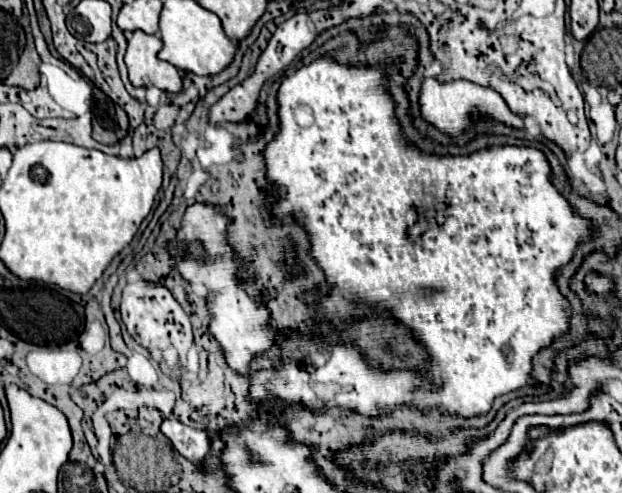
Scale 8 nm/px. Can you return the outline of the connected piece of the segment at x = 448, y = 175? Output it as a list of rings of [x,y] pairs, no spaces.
[[[316,59],[310,65],[298,69],[290,77],[286,77],[278,89],[278,103],[280,103],[280,133],[276,139],[266,147],[264,151],[264,161],[268,165],[268,171],[272,171],[272,177],[278,177],[278,185],[284,189],[284,201],[276,205],[274,213],[276,215],[288,215],[296,213],[306,229],[310,231],[310,241],[312,241],[312,255],[316,257],[318,265],[324,269],[328,281],[334,285],[332,297],[320,301],[324,315],[330,317],[342,317],[342,315],[352,315],[360,311],[360,307],[354,305],[356,301],[366,301],[372,305],[384,305],[394,311],[394,315],[404,321],[424,345],[428,345],[430,357],[432,357],[432,371],[430,379],[432,385],[442,385],[440,391],[428,391],[430,385],[422,379],[418,379],[410,371],[400,371],[400,373],[380,373],[368,367],[362,357],[358,355],[356,349],[338,345],[332,347],[332,355],[324,363],[312,363],[312,361],[286,361],[280,369],[266,369],[260,373],[252,373],[252,387],[250,395],[254,399],[262,399],[266,395],[276,395],[284,401],[304,401],[306,405],[312,407],[322,407],[326,403],[330,405],[342,405],[342,407],[352,407],[360,413],[366,415],[376,415],[376,413],[386,413],[398,403],[414,403],[416,407],[426,407],[426,405],[436,405],[440,409],[446,409],[448,413],[458,413],[464,417],[472,417],[478,413],[486,413],[490,409],[490,403],[496,395],[514,391],[526,383],[530,383],[530,357],[540,349],[550,345],[550,341],[564,333],[568,329],[568,311],[562,295],[558,293],[554,285],[554,269],[570,261],[574,255],[574,249],[580,241],[588,237],[590,225],[588,221],[576,217],[568,205],[568,201],[554,189],[550,183],[550,167],[542,151],[530,149],[530,147],[492,147],[478,151],[470,157],[430,157],[422,155],[416,149],[408,147],[402,141],[400,129],[396,125],[396,119],[392,115],[392,99],[384,91],[384,71],[374,69],[374,67],[342,67],[330,59]]]

